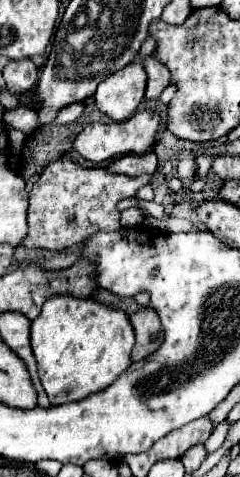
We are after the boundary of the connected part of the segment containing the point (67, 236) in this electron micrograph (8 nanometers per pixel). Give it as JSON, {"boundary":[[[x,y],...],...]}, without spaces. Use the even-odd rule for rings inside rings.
{"boundary":[[[61,157],[47,165],[41,173],[39,181],[31,189],[29,197],[29,233],[23,241],[27,249],[47,249],[47,251],[65,251],[71,245],[85,241],[89,235],[97,231],[113,231],[121,227],[121,211],[117,203],[125,197],[135,197],[137,189],[143,185],[155,183],[159,175],[167,177],[171,173],[171,161],[159,165],[153,175],[139,175],[137,179],[129,179],[127,175],[117,175],[107,169],[95,167],[85,169],[79,163],[73,163],[69,157]]]}

